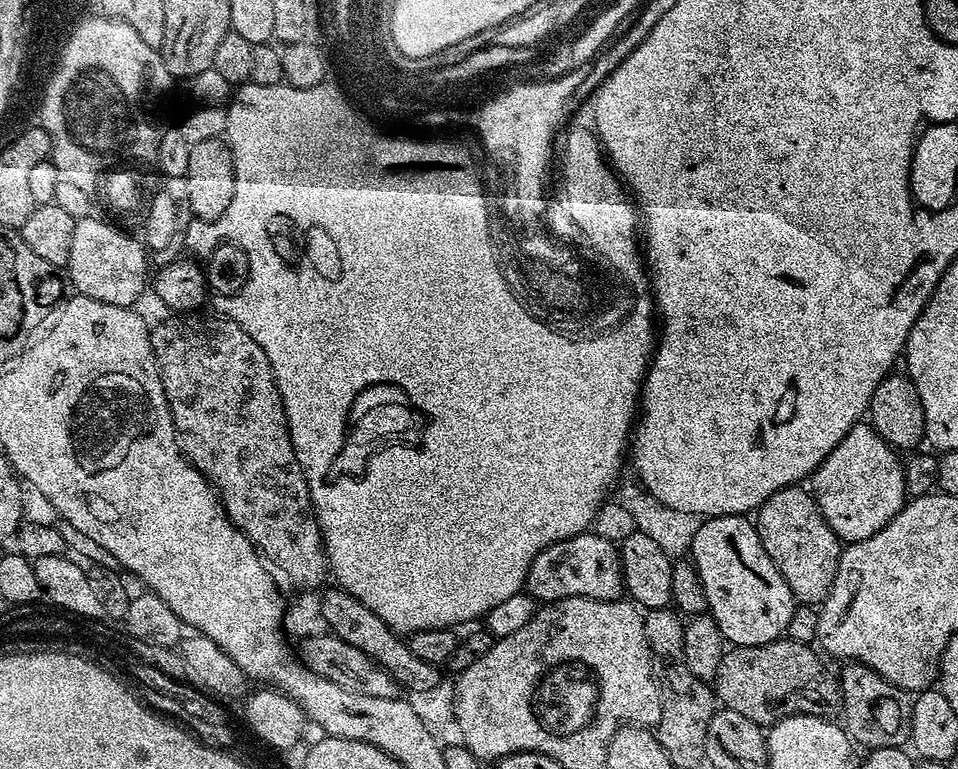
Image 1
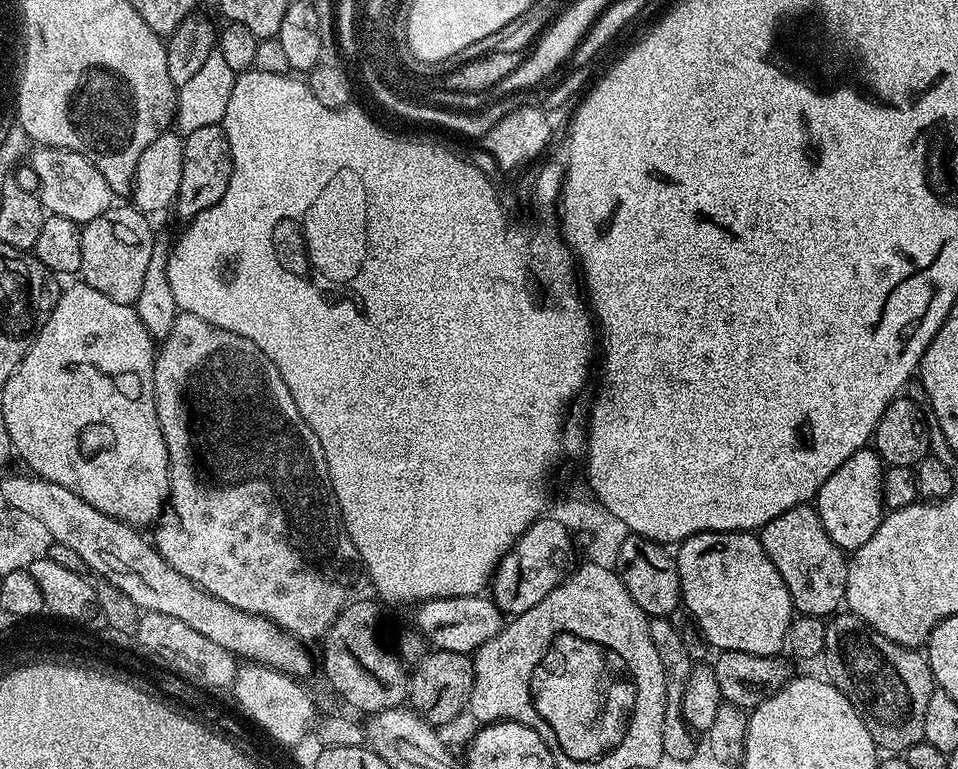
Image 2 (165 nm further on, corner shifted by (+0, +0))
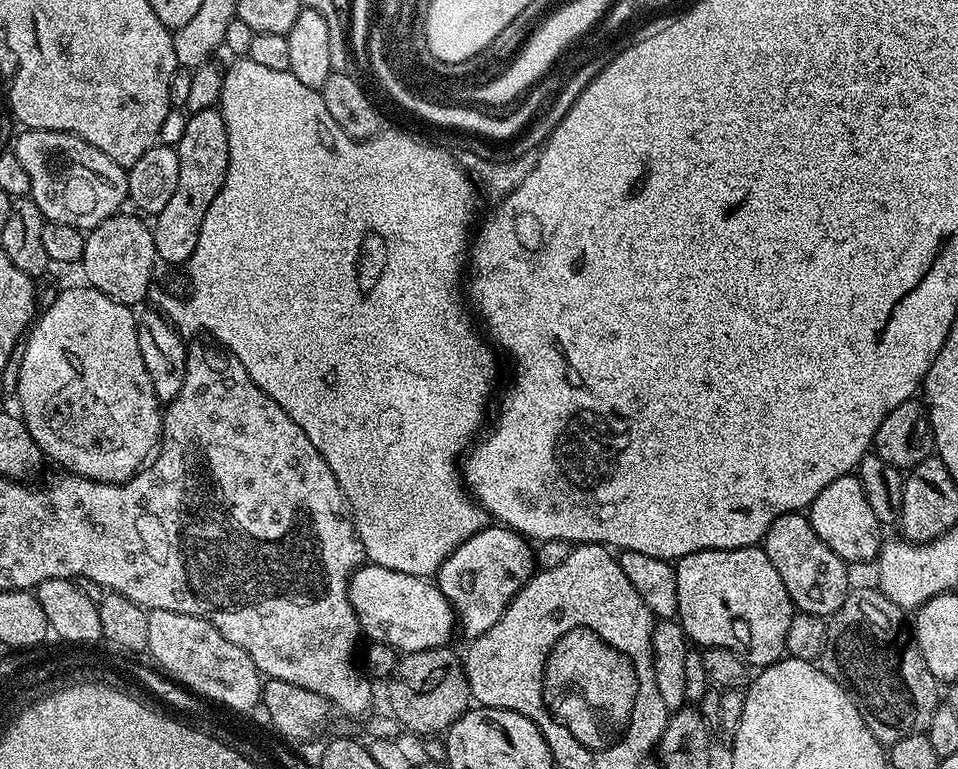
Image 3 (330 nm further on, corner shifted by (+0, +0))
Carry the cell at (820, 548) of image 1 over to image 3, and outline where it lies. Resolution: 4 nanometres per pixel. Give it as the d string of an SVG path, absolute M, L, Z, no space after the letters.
M803 511L779 513L766 530L762 547L766 558L774 562L774 570L778 570L782 586L786 586L793 605L799 611L827 618L836 613L838 606L842 606L850 591L849 565L838 558L838 554L834 554L834 550L830 550L822 538L818 538Z

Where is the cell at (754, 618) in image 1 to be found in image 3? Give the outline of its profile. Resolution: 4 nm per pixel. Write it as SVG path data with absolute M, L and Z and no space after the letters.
M763 547L707 548L686 554L675 561L674 567L678 582L676 616L693 645L725 648L757 669L775 664L785 655L786 630L794 615L794 605Z

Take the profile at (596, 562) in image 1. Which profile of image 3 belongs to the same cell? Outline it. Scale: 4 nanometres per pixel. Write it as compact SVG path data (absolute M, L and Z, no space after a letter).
M485 526L474 533L466 542L462 542L449 554L446 562L434 573L434 583L442 590L442 594L450 602L456 614L459 631L468 635L469 641L477 640L510 606L512 599L520 593L520 588L534 575L534 548L527 536L521 536L513 528L503 526Z

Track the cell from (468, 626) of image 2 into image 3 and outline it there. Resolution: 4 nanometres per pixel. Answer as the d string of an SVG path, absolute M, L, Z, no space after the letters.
M368 562L357 568L355 574L348 580L348 597L360 623L361 633L369 641L389 644L401 654L443 648L449 643L452 631L455 633L458 628L456 614L450 602L442 594L442 590L436 587L431 579L422 576L402 574L393 568Z

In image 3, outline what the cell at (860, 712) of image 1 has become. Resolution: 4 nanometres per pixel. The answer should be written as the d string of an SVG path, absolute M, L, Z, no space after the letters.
M853 587L836 613L827 617L824 654L818 664L844 686L874 738L890 746L898 738L927 733L930 718L942 703L942 688L930 674L913 633L904 629L905 609L872 588Z

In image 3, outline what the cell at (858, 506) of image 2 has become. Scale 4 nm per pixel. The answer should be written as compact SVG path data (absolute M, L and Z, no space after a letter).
M849 474L842 478L834 478L834 482L830 482L826 490L818 494L818 498L814 498L806 515L814 526L818 538L822 538L822 542L826 542L826 546L830 546L830 550L834 550L834 554L838 554L838 558L842 558L845 564L855 566L864 564L867 560L875 561L879 557L882 547L882 526L878 518L874 518L870 502L866 502L866 490L862 490L859 475Z

